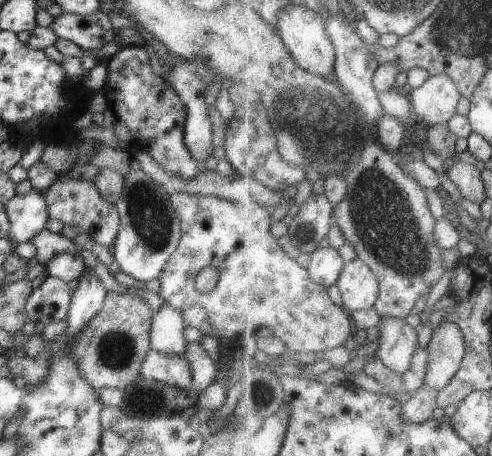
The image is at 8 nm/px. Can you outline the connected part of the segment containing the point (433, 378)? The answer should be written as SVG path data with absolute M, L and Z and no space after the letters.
M444 320L435 330L430 350L430 368L426 376L424 392L441 392L452 384L454 376L462 370L467 354L467 338L464 330L456 324Z

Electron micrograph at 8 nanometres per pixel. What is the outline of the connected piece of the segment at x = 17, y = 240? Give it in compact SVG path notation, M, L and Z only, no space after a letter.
M33 189L24 196L16 193L16 196L8 201L5 209L10 221L7 237L15 246L30 242L32 236L46 229L49 214L46 200L41 192Z

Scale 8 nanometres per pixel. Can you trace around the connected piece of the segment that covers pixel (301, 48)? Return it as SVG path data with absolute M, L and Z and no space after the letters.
M296 1L292 6L280 10L280 36L286 42L291 54L299 61L305 70L313 73L314 78L328 78L332 72L336 74L337 47L327 30L324 16L314 10L308 10L301 2Z

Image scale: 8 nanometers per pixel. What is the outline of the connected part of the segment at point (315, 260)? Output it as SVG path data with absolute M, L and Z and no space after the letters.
M330 245L320 248L311 256L311 263L308 268L312 278L318 284L328 288L333 284L339 284L346 266L347 262L340 254L340 250L332 248Z

